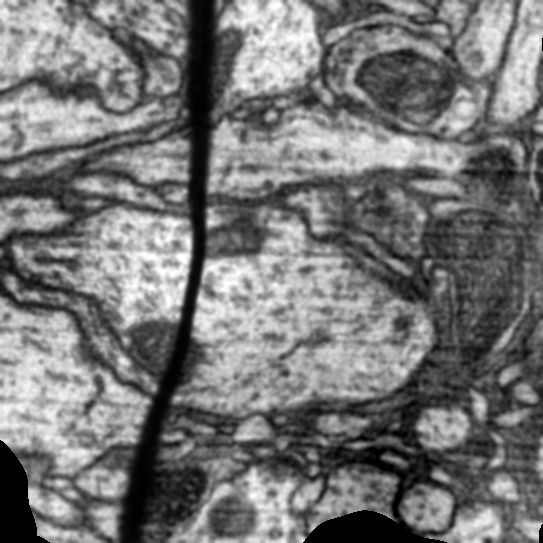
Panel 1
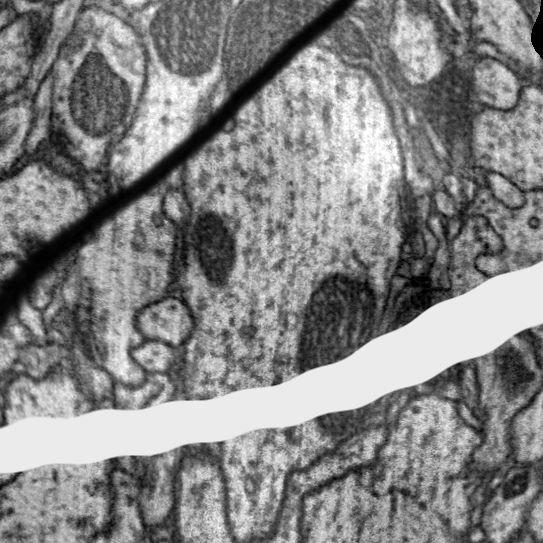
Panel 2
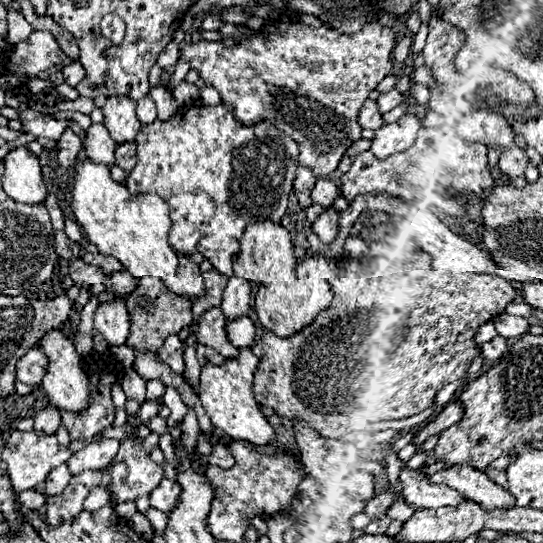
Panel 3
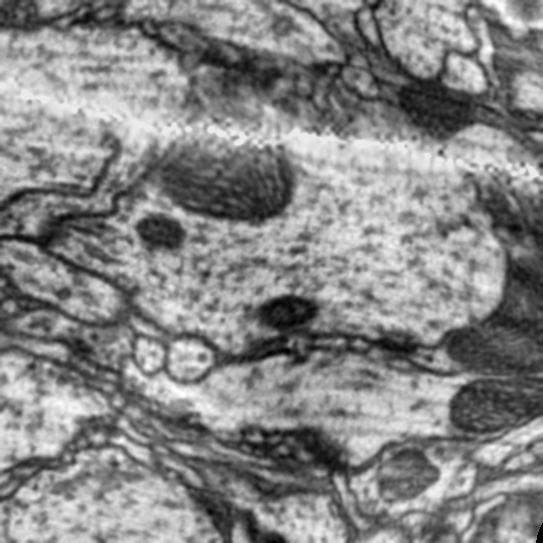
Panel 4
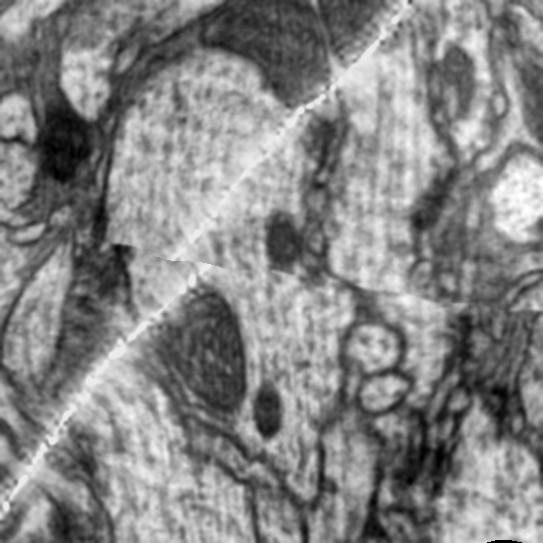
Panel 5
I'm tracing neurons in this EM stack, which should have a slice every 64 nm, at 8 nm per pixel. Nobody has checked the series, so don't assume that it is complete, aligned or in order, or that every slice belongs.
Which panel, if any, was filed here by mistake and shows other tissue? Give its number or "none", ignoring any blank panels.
3

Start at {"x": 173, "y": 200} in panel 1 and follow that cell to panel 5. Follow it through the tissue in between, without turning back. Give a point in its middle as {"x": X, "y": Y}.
{"x": 378, "y": 394}

